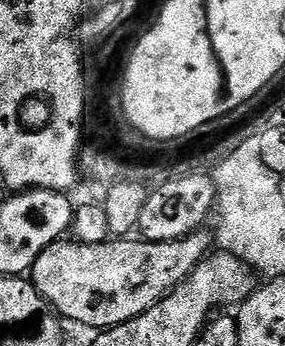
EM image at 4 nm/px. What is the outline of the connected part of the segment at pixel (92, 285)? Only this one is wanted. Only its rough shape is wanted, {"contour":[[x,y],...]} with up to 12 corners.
{"contour":[[58,241],[31,282],[62,320],[118,327],[210,254],[169,243]]}

